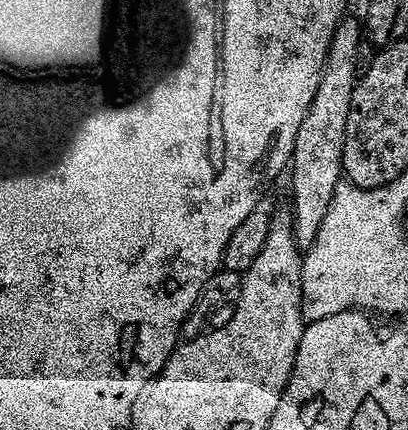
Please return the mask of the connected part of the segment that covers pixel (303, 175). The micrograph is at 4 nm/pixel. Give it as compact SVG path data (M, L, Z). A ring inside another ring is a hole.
M343 17L338 23L338 27L334 30L334 36L332 41L328 45L328 53L324 57L324 65L320 69L320 83L316 85L316 95L312 97L312 103L308 105L308 113L304 113L304 121L300 121L300 129L296 129L296 141L294 142L294 148L290 154L290 161L288 164L288 176L290 175L290 204L288 204L288 210L294 220L294 236L298 242L299 248L307 249L313 245L316 241L317 230L320 229L320 223L324 219L326 210L328 209L329 202L332 201L333 191L336 189L338 183L343 178L342 174L342 154L344 153L344 137L346 136L346 130L348 129L348 109L352 105L352 93L354 92L354 84L356 82L356 76L360 71L360 63L358 67L358 46L364 43L364 31L358 23L351 17Z

